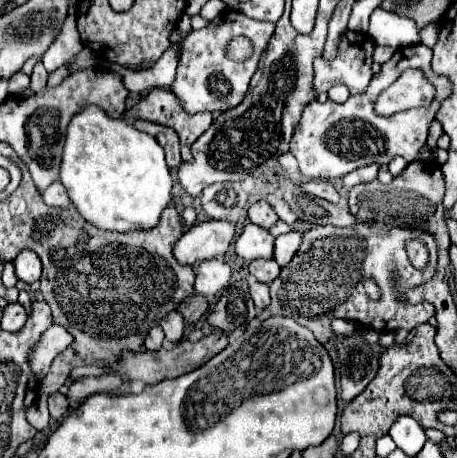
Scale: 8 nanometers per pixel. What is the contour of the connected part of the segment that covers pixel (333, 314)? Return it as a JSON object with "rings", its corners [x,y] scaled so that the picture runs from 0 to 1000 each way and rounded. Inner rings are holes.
{"rings":[[[781,485],[768,498],[689,493],[663,511],[663,528],[646,563],[615,590],[611,607],[593,620],[593,664],[562,690],[571,703],[589,690],[637,690],[659,712],[676,716],[698,747],[716,747],[729,734],[724,694],[777,699],[812,712],[829,725],[860,725],[873,716],[904,721],[921,703],[939,703],[952,686],[947,664],[917,659],[895,664],[869,655],[869,624],[917,624],[947,607],[956,576],[952,520],[921,502],[882,502],[825,485]],[[895,524],[921,524],[939,546],[939,572],[926,590],[912,590],[886,550]],[[860,594],[869,616],[860,624]],[[816,603],[829,620],[838,651],[816,659],[794,633],[794,616]]]}

